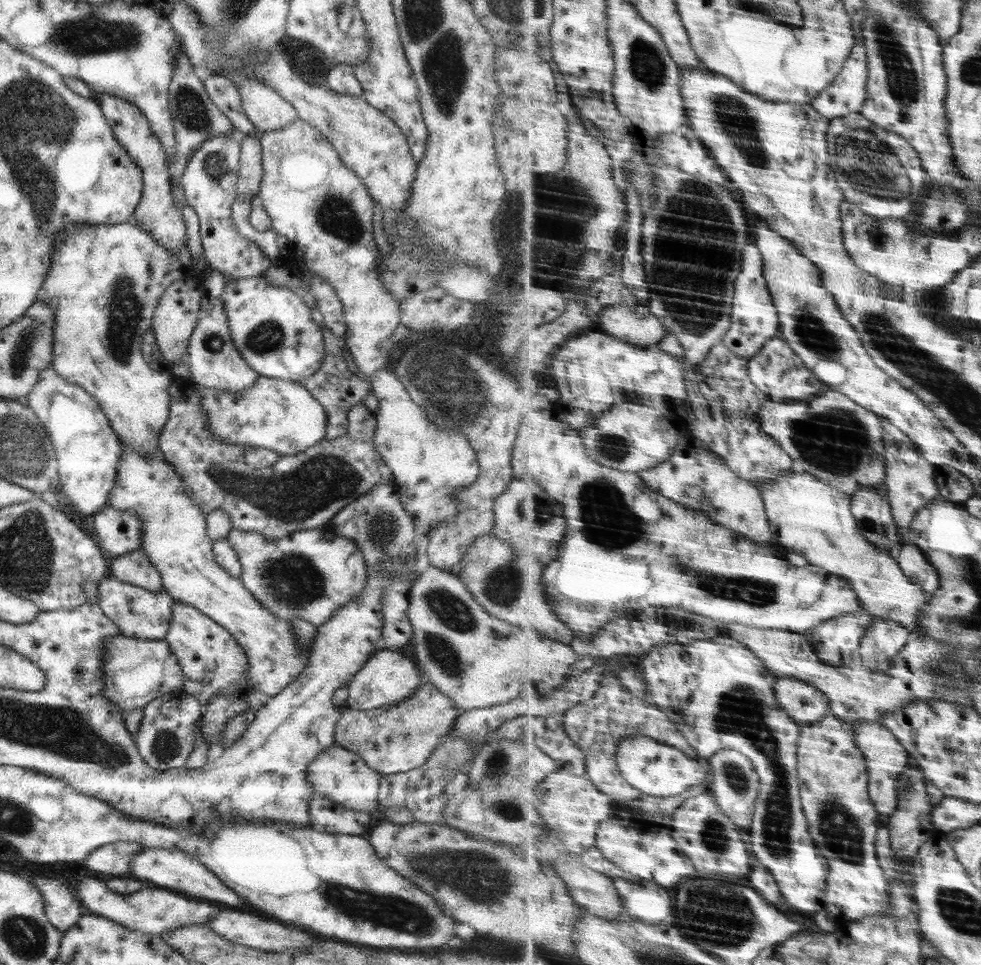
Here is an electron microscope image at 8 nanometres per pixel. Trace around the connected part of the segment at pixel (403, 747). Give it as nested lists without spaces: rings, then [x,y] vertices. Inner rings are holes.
[[[424,680],[422,686],[400,704],[365,711],[352,710],[348,706],[341,708],[342,713],[334,731],[335,744],[358,754],[381,775],[408,772],[422,767],[441,738],[451,732],[458,716],[456,709],[448,696]]]

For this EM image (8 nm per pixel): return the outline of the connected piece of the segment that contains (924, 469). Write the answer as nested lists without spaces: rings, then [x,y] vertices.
[[[881,418],[882,425],[885,428],[886,446],[889,454],[889,474],[886,477],[886,491],[890,496],[893,505],[894,516],[897,517],[898,525],[902,532],[902,544],[907,544],[908,535],[912,533],[914,519],[922,509],[933,504],[934,500],[940,496],[941,486],[937,481],[936,465],[922,455],[919,446],[912,438],[903,432],[896,424],[893,424],[889,418]]]

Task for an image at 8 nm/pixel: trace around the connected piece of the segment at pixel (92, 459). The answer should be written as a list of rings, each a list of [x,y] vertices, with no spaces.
[[[51,367],[42,372],[39,384],[28,394],[28,407],[48,432],[58,461],[58,491],[70,500],[78,514],[88,516],[109,502],[122,456],[122,442],[111,428],[100,405],[81,387],[62,379]]]

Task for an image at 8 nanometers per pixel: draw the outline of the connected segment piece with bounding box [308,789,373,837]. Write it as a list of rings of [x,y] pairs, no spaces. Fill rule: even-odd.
[[[314,792],[310,796],[310,819],[312,826],[330,835],[348,834],[366,837],[372,828],[371,815],[356,810],[348,810],[326,796]]]

